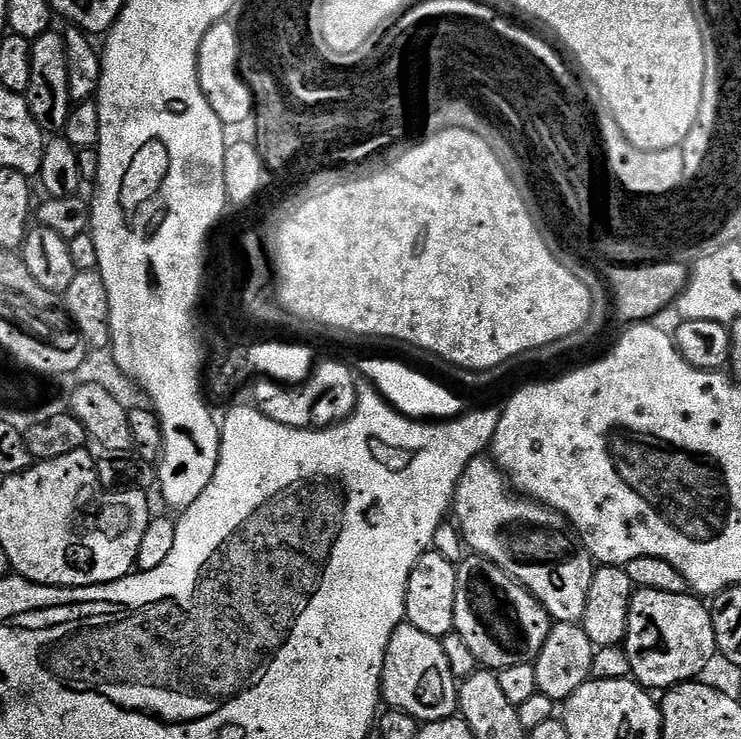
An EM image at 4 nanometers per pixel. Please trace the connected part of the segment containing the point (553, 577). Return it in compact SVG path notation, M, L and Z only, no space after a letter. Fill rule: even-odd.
M488 458L474 459L466 466L452 496L450 512L453 517L456 515L456 524L471 551L510 574L548 611L553 621L583 621L594 561L560 513L517 495L504 473Z

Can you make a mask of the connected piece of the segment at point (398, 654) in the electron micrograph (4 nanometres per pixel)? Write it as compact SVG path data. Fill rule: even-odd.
M407 622L399 624L390 638L390 646L384 655L380 691L383 703L388 704L389 709L410 714L417 722L451 720L458 712L458 680L451 673L450 662L447 661L447 655L443 653L441 641L430 634L422 634L422 630Z

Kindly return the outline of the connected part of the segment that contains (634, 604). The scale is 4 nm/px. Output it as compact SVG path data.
M662 590L633 591L628 615L628 633L622 645L630 658L630 676L637 684L649 690L671 690L697 679L696 676L717 655L716 635L709 605L701 597L688 592L666 594Z

